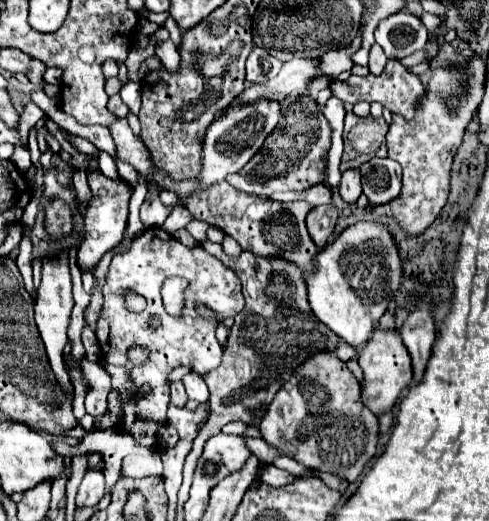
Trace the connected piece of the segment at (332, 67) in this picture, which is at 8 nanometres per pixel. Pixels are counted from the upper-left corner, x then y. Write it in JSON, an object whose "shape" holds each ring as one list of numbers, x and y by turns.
{"shape":[[360,28,357,37,355,37,349,47,339,49,339,51,331,50,323,54,320,63,322,71,330,77,337,77,342,72,351,70,354,66,351,57,359,49,361,40,362,29]]}

